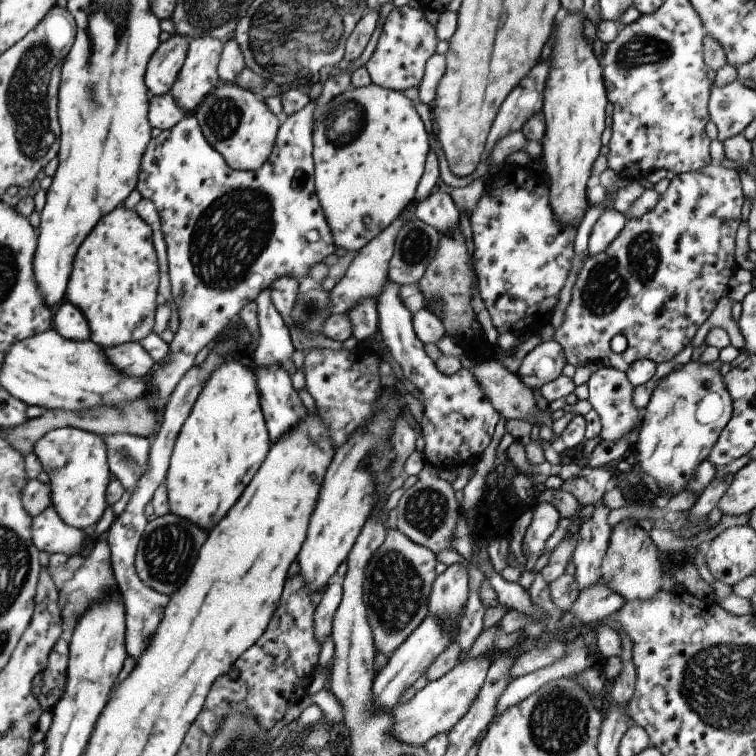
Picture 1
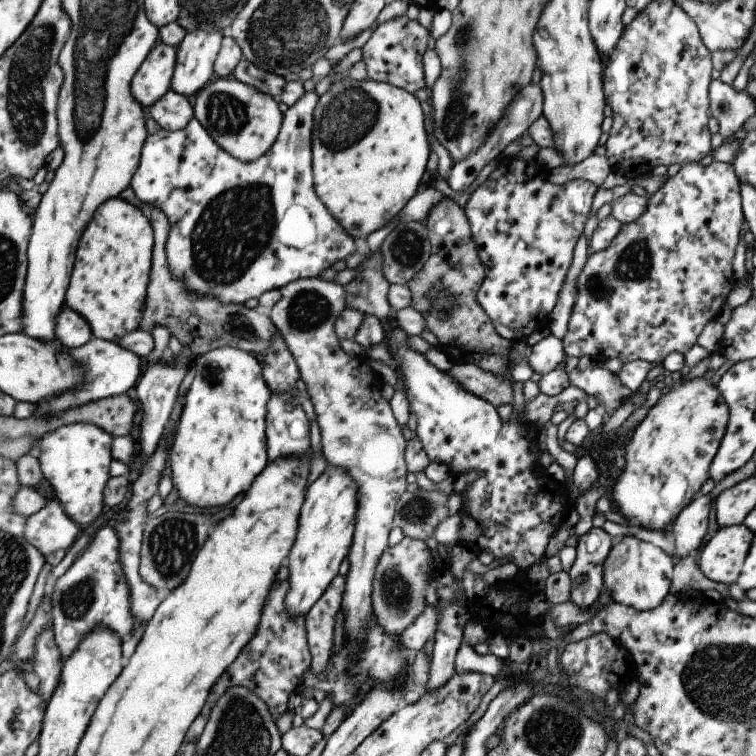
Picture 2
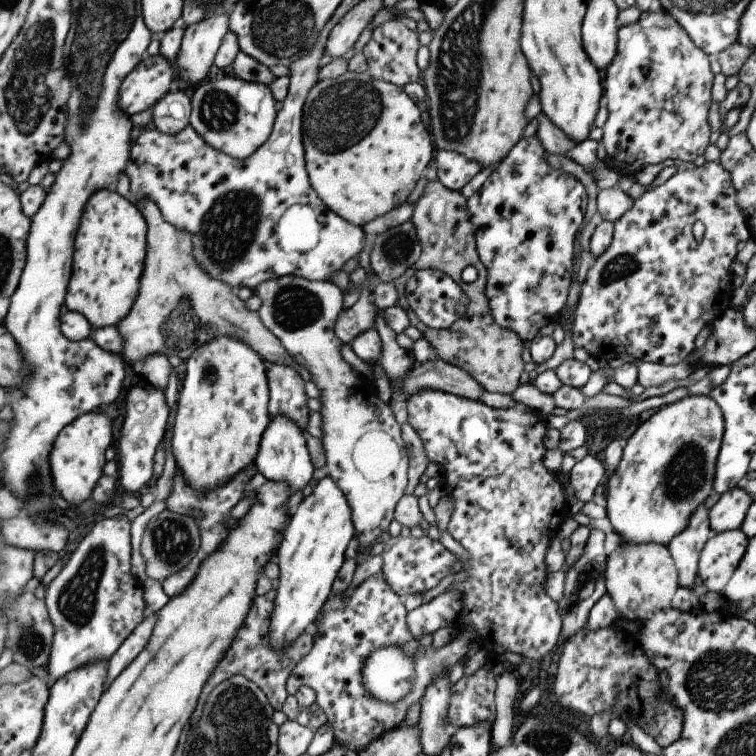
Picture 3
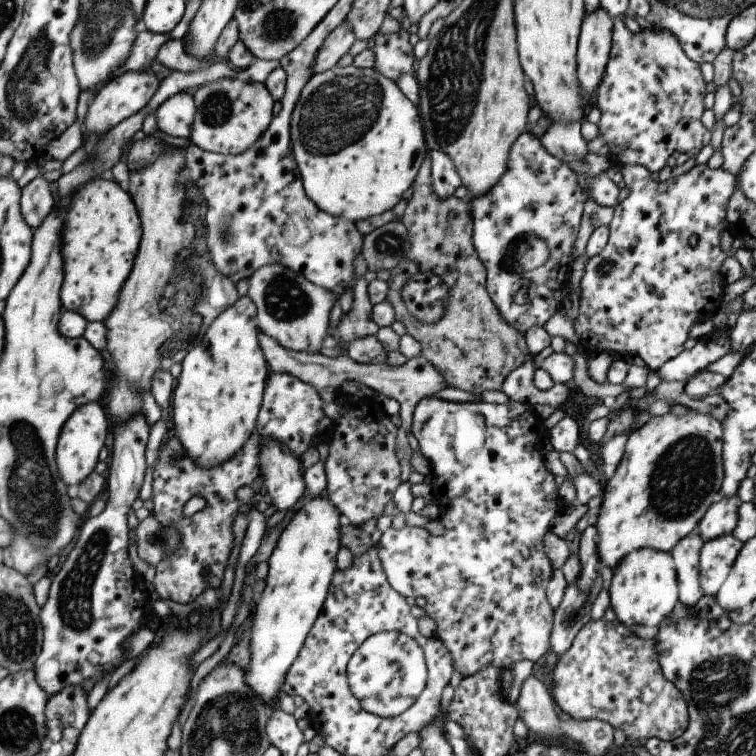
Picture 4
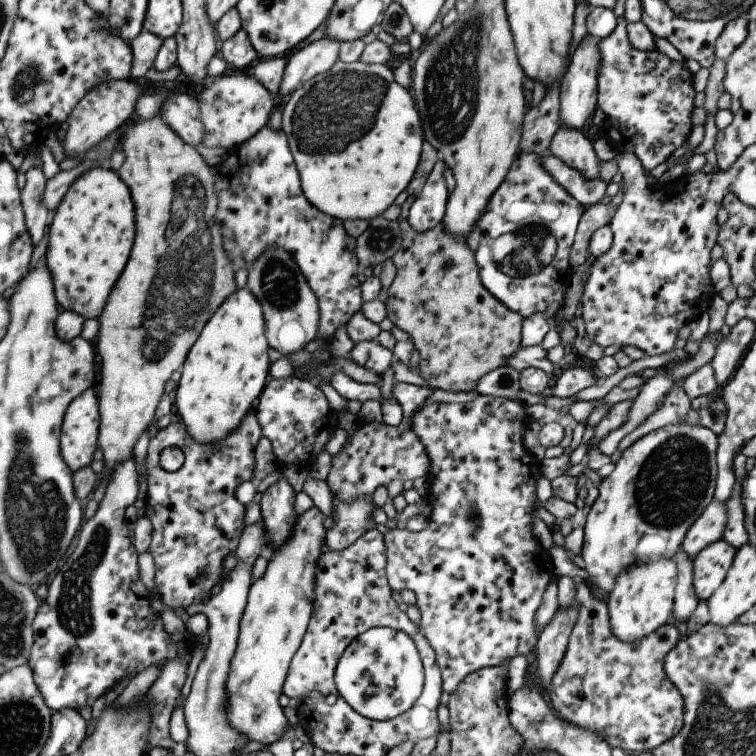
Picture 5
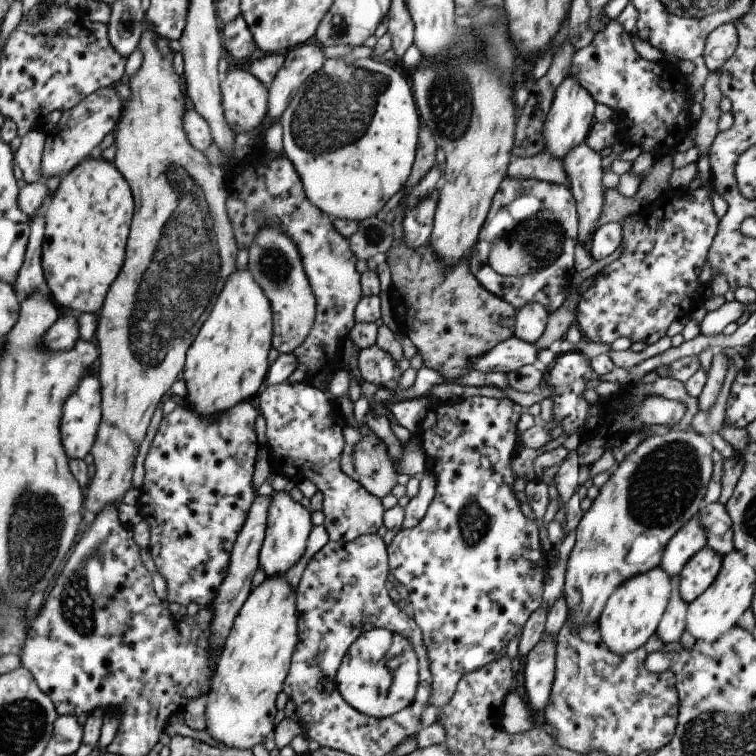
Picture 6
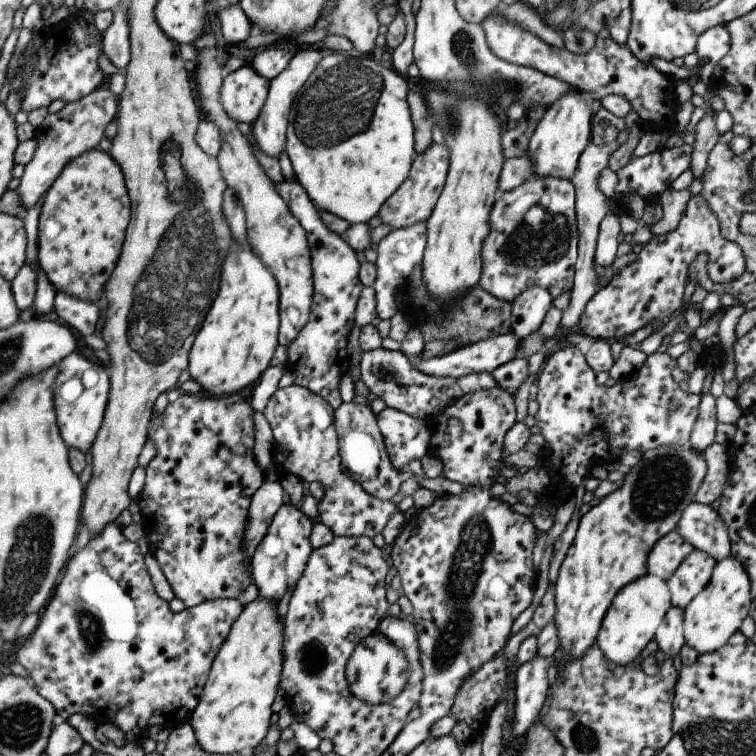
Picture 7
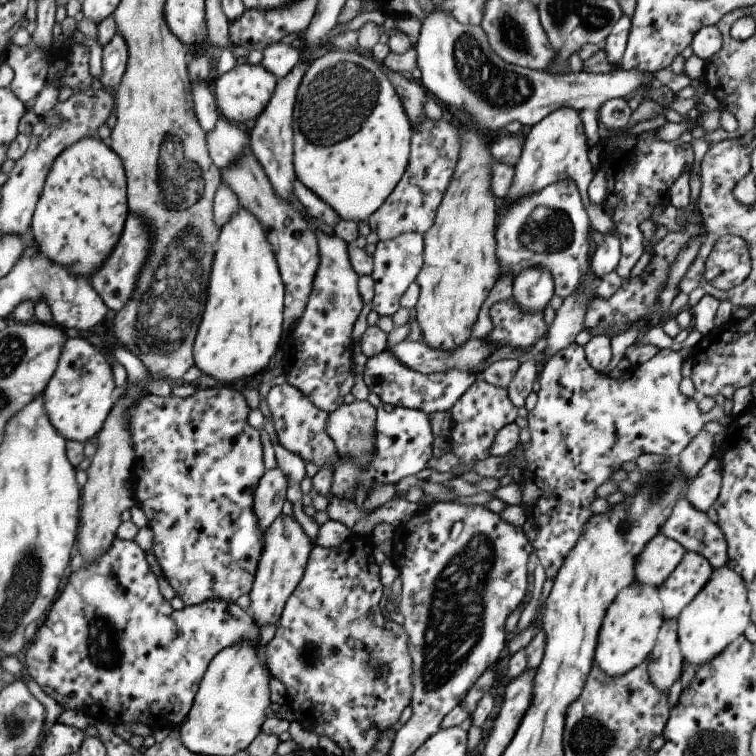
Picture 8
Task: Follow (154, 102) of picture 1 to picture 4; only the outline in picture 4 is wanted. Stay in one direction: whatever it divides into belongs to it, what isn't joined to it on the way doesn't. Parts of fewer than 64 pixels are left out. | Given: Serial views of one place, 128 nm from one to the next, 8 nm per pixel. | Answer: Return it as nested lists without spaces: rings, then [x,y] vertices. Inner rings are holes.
[[[181,91],[170,96],[153,113],[157,130],[173,138],[188,139],[195,114],[195,105],[189,93]]]

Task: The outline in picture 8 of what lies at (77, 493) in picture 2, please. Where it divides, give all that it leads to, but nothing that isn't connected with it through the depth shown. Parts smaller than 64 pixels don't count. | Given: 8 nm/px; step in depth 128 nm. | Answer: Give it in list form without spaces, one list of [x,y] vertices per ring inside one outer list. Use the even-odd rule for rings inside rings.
[[[79,336],[69,338],[69,340],[66,338],[55,370],[42,390],[47,418],[66,441],[77,441],[78,443],[90,441],[103,426],[103,421],[113,406],[115,399],[111,397],[111,392],[115,388],[113,376],[110,364],[105,361],[101,353],[99,348],[88,344]],[[73,382],[79,384],[79,392],[71,396],[64,396],[65,388]]]

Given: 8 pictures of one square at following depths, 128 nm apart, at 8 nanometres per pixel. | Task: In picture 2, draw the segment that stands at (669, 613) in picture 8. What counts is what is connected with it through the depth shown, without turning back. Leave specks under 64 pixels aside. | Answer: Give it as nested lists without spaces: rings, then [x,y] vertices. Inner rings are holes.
[[[743,523],[718,527],[699,554],[697,565],[703,576],[717,584],[735,583],[753,535]]]

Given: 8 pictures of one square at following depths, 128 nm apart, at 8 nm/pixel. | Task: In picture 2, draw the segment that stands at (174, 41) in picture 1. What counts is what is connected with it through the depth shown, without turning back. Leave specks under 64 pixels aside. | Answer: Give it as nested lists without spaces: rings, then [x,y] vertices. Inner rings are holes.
[[[163,43],[153,45],[130,82],[132,95],[147,109],[169,90],[176,61],[176,47]]]

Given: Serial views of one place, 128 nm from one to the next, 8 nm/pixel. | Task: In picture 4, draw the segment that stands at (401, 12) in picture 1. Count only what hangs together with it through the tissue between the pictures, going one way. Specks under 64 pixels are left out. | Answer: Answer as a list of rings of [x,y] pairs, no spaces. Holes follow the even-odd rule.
[[[405,29],[390,34],[377,32],[368,38],[366,48],[374,56],[372,68],[393,82],[401,74],[413,75],[417,60],[408,38],[409,33]]]

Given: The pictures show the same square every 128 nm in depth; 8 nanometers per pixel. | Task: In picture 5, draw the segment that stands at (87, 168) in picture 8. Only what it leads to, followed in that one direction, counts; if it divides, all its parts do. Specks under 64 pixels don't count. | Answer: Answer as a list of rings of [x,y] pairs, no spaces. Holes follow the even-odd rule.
[[[93,167],[88,171],[85,171],[82,175],[77,177],[67,189],[67,192],[63,195],[63,198],[59,201],[59,204],[54,208],[54,215],[52,221],[48,223],[49,234],[47,240],[46,251],[44,257],[46,260],[46,266],[49,269],[52,285],[54,290],[54,297],[58,302],[60,310],[73,310],[73,312],[83,316],[83,318],[97,318],[105,306],[107,297],[109,296],[110,290],[113,288],[115,281],[120,277],[123,266],[127,262],[130,250],[132,249],[132,244],[134,241],[134,214],[133,214],[133,202],[131,202],[131,196],[129,196],[129,190],[125,188],[125,183],[121,182],[117,178],[118,173],[111,172],[111,170],[105,170],[99,167]]]

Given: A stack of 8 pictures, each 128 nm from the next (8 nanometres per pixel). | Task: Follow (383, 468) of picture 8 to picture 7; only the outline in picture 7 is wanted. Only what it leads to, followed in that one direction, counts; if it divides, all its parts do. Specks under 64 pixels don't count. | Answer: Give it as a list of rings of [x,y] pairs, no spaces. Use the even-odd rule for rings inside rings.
[[[386,407],[376,414],[376,423],[381,433],[390,463],[399,472],[407,468],[407,461],[418,460],[430,453],[430,432],[426,420]]]

